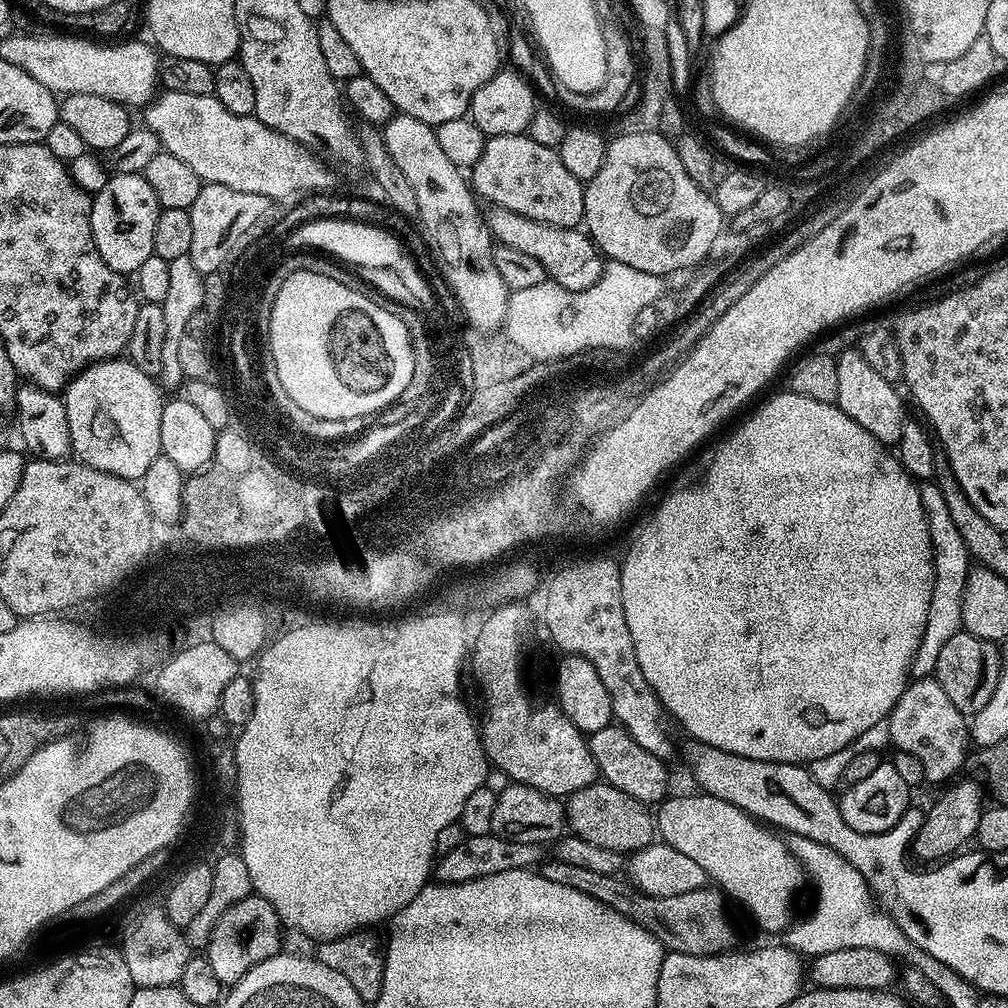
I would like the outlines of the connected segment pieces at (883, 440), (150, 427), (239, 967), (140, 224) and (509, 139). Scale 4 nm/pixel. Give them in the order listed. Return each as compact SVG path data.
M860 350L839 353L836 356L836 365L838 366L836 407L841 408L850 419L858 422L858 426L862 426L862 430L869 432L881 444L899 445L906 419L904 400L900 397L899 387L882 378L882 375L870 366Z
M127 358L97 360L81 368L62 392L75 459L118 478L141 480L150 462L162 455L163 394L161 385Z
M253 894L242 898L242 902L234 902L234 906L230 906L230 910L218 918L208 939L206 955L214 975L225 986L237 984L254 966L266 962L272 956L281 955L280 932L280 915L274 906L270 906L270 902L266 902L266 898Z
M138 172L112 174L107 177L100 192L92 196L92 237L102 262L110 270L121 274L134 274L146 258L154 255L154 226L158 226L161 207L150 182Z
M527 134L519 136L489 135L484 141L482 158L470 169L472 191L481 201L489 200L489 205L505 208L514 214L522 214L543 224L553 224L559 228L575 228L584 219L584 184L562 163L559 151L550 146L534 142Z

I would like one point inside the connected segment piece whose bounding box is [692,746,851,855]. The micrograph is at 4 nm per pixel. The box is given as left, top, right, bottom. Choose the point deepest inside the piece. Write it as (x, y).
(785, 796)

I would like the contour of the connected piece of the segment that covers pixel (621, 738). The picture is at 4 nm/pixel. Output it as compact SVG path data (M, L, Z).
M613 722L602 730L591 733L587 737L588 749L596 763L596 771L607 783L625 791L632 798L647 806L659 805L660 801L669 795L668 789L668 764L659 760L650 750L642 750L634 738Z

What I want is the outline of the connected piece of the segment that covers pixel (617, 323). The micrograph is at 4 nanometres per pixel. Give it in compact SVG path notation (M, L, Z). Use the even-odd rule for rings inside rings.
M615 262L605 263L598 282L581 292L566 290L546 278L538 286L511 293L511 337L536 356L560 356L560 352L572 352L584 344L628 344L632 316L638 316L640 308L657 293L665 292L665 277L642 274L634 266Z

